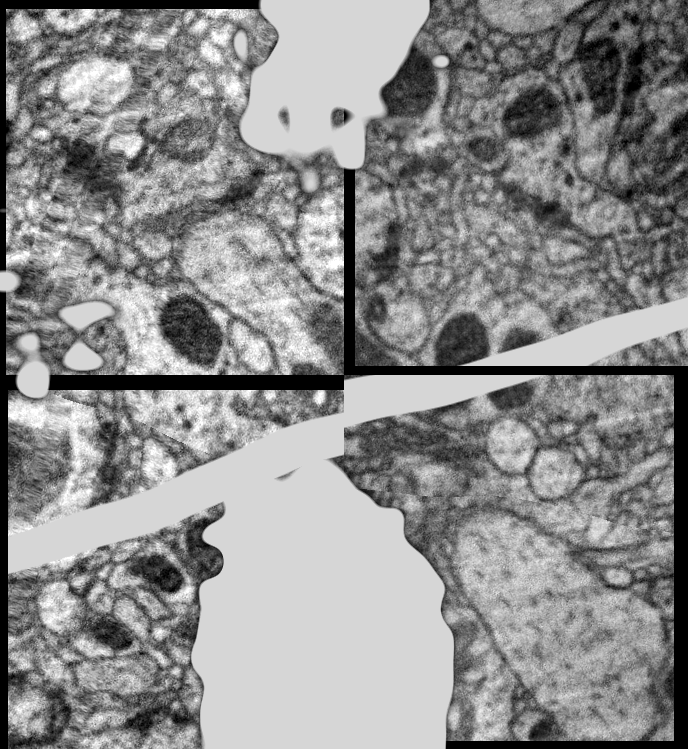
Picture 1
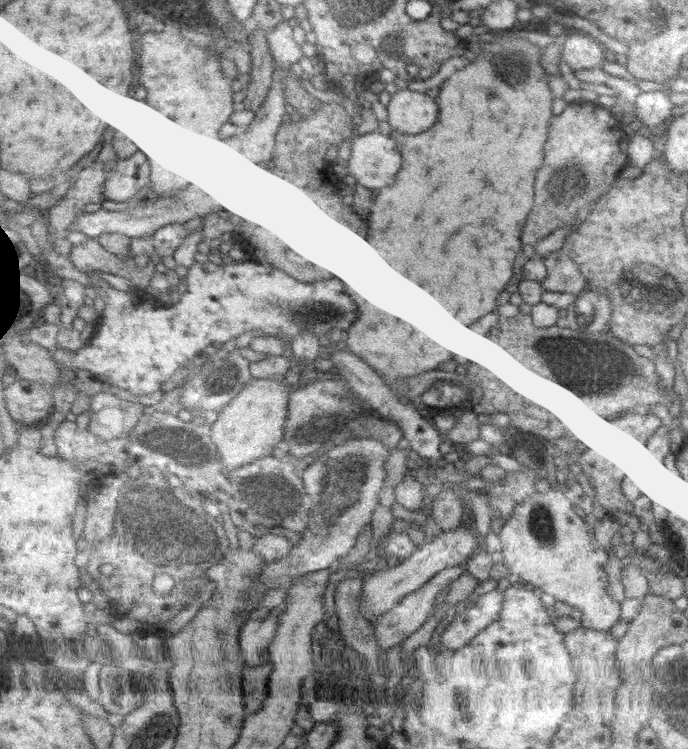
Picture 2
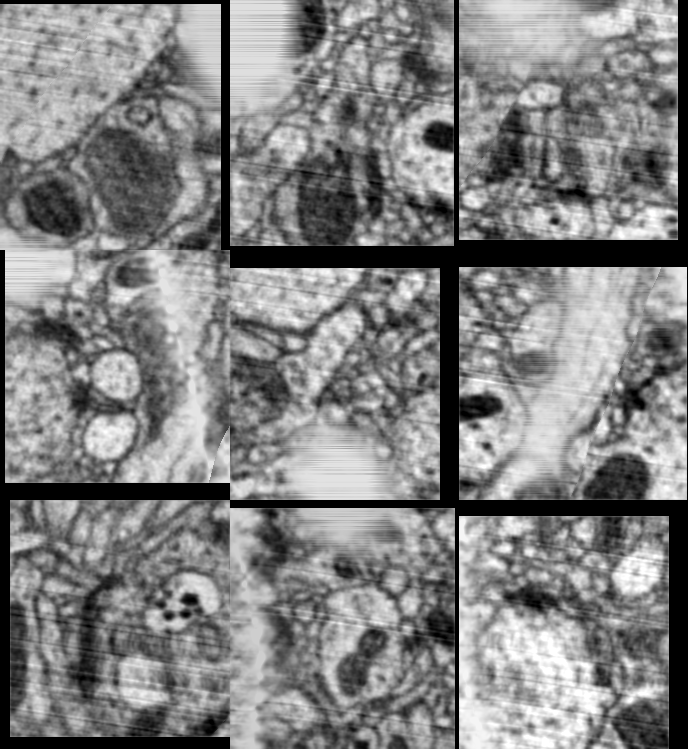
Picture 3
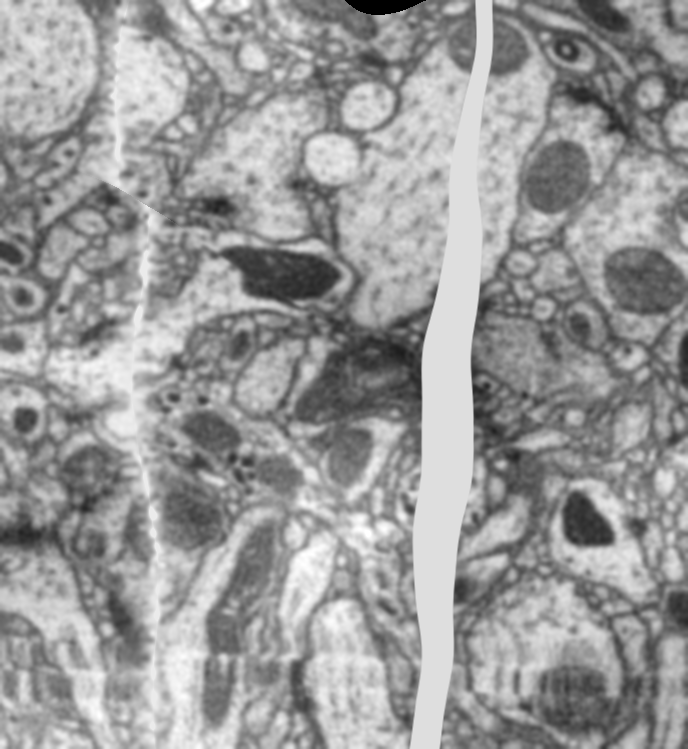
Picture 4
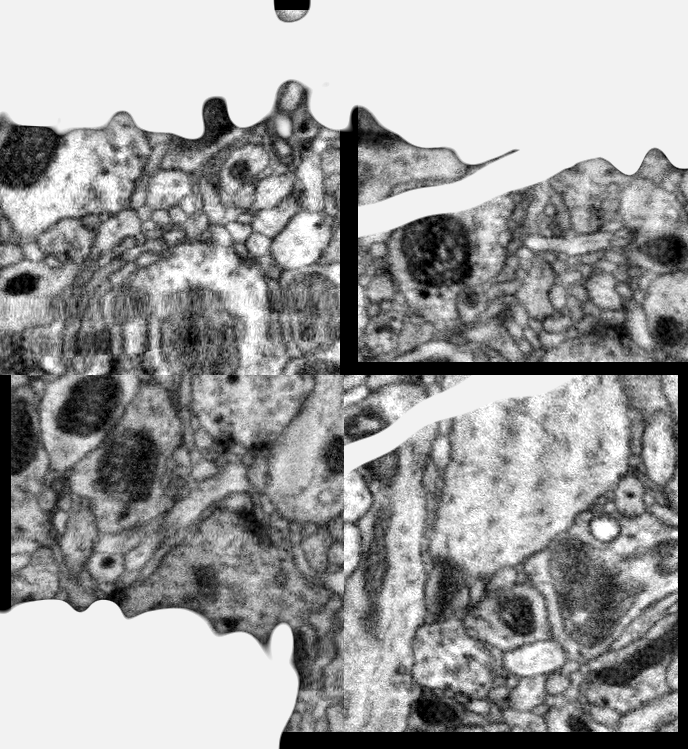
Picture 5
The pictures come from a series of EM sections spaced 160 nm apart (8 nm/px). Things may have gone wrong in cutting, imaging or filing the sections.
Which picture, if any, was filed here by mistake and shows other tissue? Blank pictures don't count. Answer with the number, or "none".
none

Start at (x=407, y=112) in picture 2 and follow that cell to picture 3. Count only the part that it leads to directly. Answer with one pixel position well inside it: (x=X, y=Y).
(x=117, y=375)

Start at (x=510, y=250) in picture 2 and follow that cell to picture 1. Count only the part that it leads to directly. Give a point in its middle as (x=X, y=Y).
(x=588, y=651)

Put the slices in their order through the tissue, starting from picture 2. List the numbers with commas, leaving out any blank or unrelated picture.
2, 4, 1, 5, 3

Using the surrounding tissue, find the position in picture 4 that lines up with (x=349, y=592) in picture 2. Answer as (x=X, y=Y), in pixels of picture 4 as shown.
(x=353, y=576)

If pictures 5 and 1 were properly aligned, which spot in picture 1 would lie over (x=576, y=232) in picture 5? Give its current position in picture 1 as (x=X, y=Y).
(x=507, y=266)

